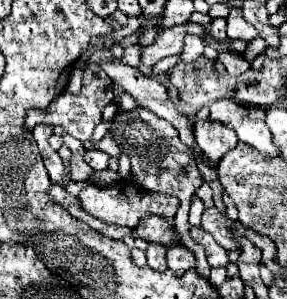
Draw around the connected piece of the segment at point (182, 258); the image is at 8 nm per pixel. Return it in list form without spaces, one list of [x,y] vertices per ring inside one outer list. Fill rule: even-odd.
[[[170,247],[168,249],[168,269],[182,277],[188,269],[194,269],[194,255],[186,247]]]

